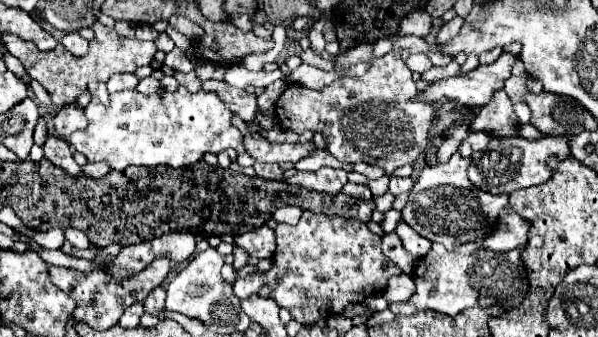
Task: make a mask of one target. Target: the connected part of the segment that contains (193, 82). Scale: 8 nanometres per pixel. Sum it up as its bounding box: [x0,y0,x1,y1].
[174,71,202,93]

